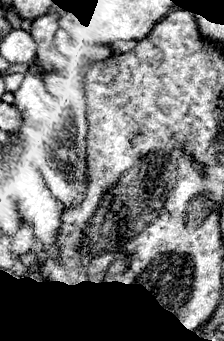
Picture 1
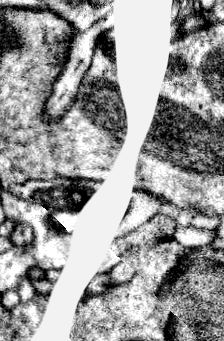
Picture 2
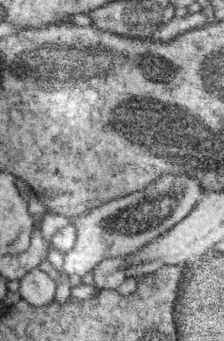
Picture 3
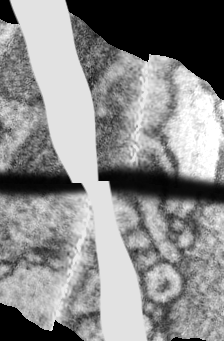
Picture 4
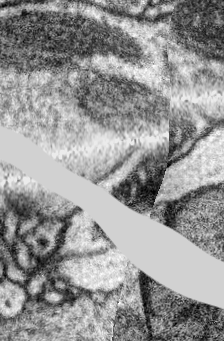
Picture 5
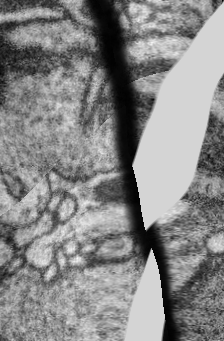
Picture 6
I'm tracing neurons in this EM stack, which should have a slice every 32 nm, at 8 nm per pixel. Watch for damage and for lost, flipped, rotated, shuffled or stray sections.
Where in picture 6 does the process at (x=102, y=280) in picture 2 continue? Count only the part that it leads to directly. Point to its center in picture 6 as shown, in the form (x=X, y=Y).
(x=116, y=248)

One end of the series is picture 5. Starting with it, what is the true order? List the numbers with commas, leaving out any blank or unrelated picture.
5, 4, 3, 1, 6, 2

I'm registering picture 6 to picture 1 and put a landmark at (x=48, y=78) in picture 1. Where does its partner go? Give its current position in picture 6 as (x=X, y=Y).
(x=61, y=217)

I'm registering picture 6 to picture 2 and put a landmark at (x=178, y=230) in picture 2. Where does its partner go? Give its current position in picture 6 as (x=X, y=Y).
(x=206, y=235)

